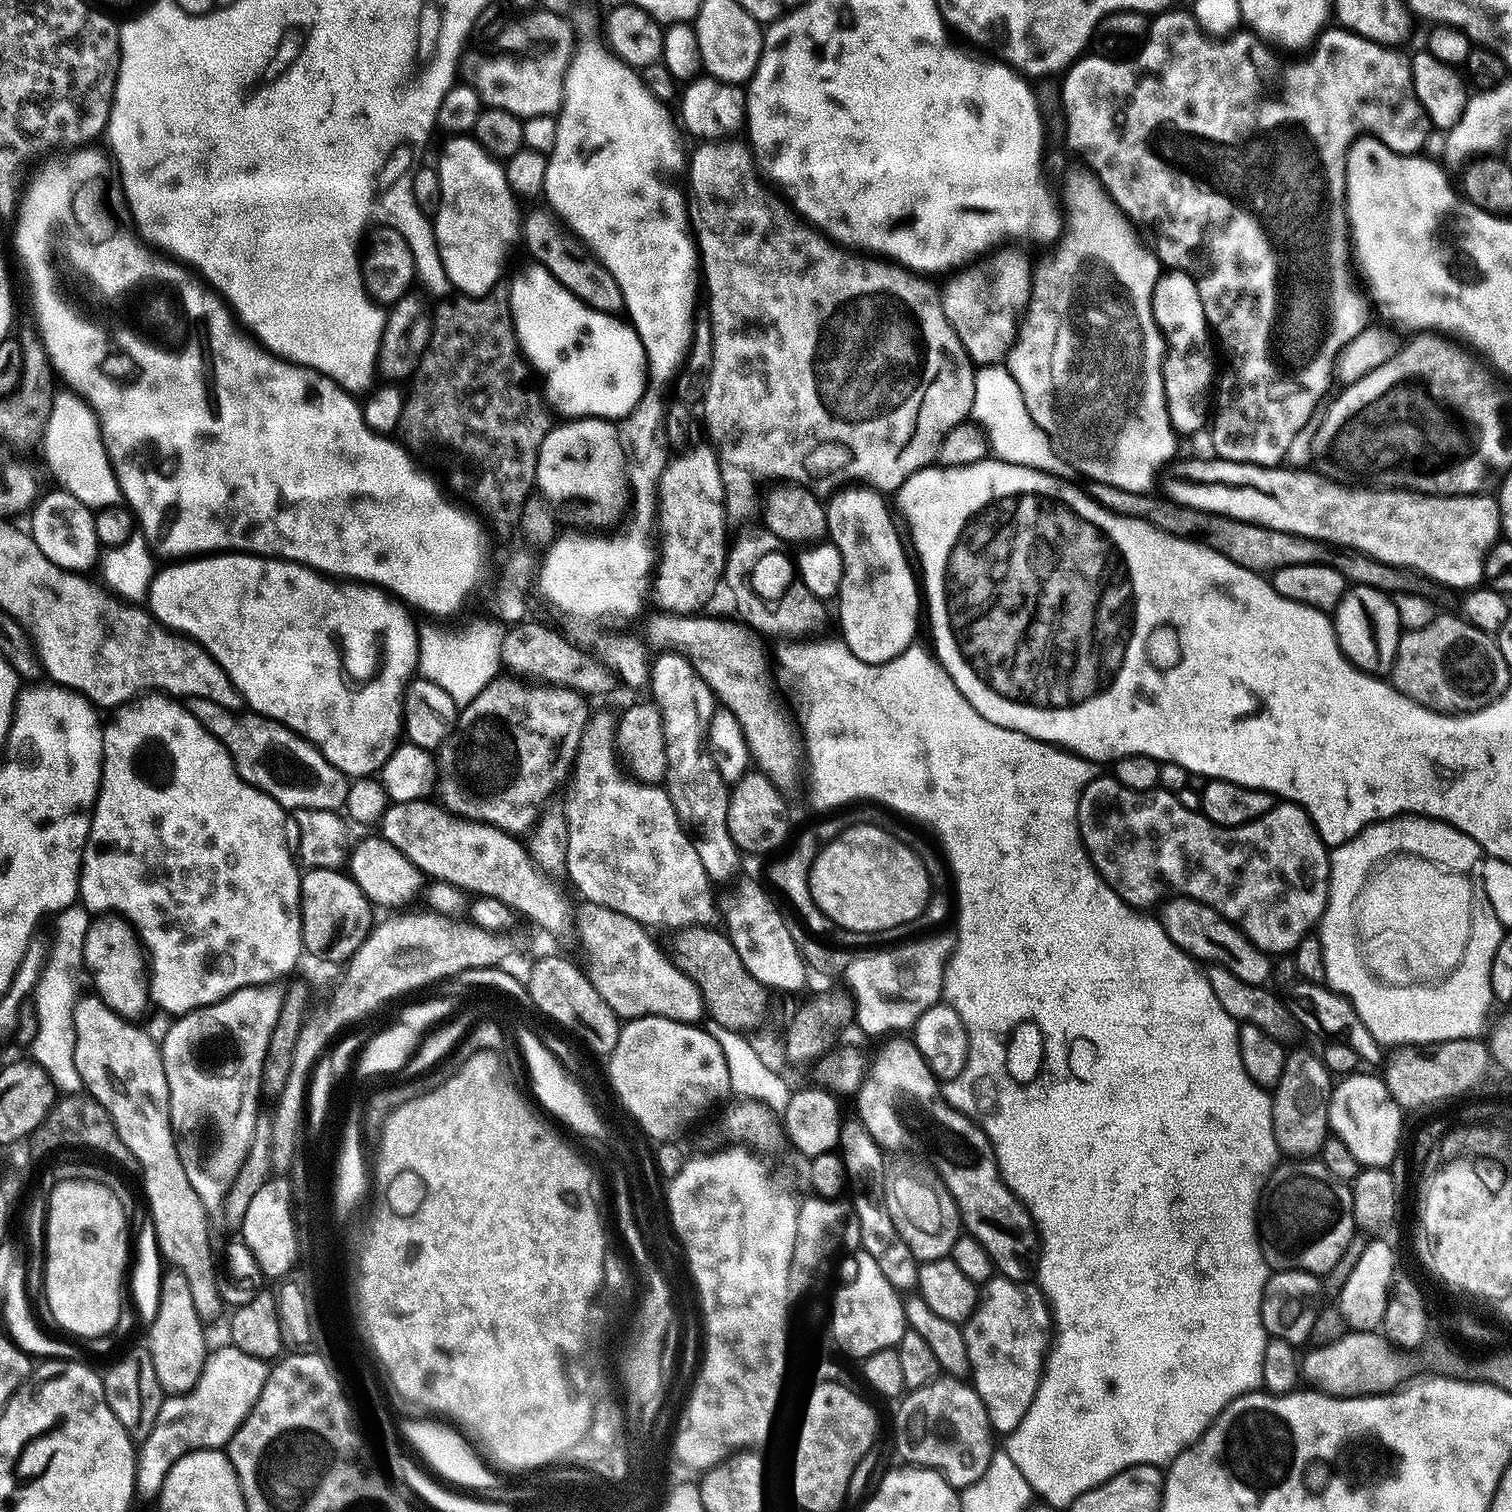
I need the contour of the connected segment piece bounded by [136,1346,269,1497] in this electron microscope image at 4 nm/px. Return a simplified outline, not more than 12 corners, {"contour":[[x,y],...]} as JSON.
{"contour":[[213,1347],[188,1392],[162,1402],[139,1445],[155,1497],[178,1458],[223,1449],[269,1365]]}

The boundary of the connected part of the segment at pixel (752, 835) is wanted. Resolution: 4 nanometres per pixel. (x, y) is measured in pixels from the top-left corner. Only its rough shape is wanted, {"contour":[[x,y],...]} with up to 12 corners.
{"contour":[[745,772],[728,794],[741,853],[789,843],[788,804],[774,781]]}

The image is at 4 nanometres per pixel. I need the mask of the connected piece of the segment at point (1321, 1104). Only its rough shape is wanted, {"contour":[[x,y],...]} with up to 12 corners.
{"contour":[[1289,1051],[1271,1093],[1285,1157],[1312,1158],[1330,1130],[1333,1077]]}

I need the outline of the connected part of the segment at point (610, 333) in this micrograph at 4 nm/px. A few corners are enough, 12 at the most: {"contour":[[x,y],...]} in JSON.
{"contour":[[542,265],[510,280],[527,363],[564,418],[619,421],[649,357]]}

